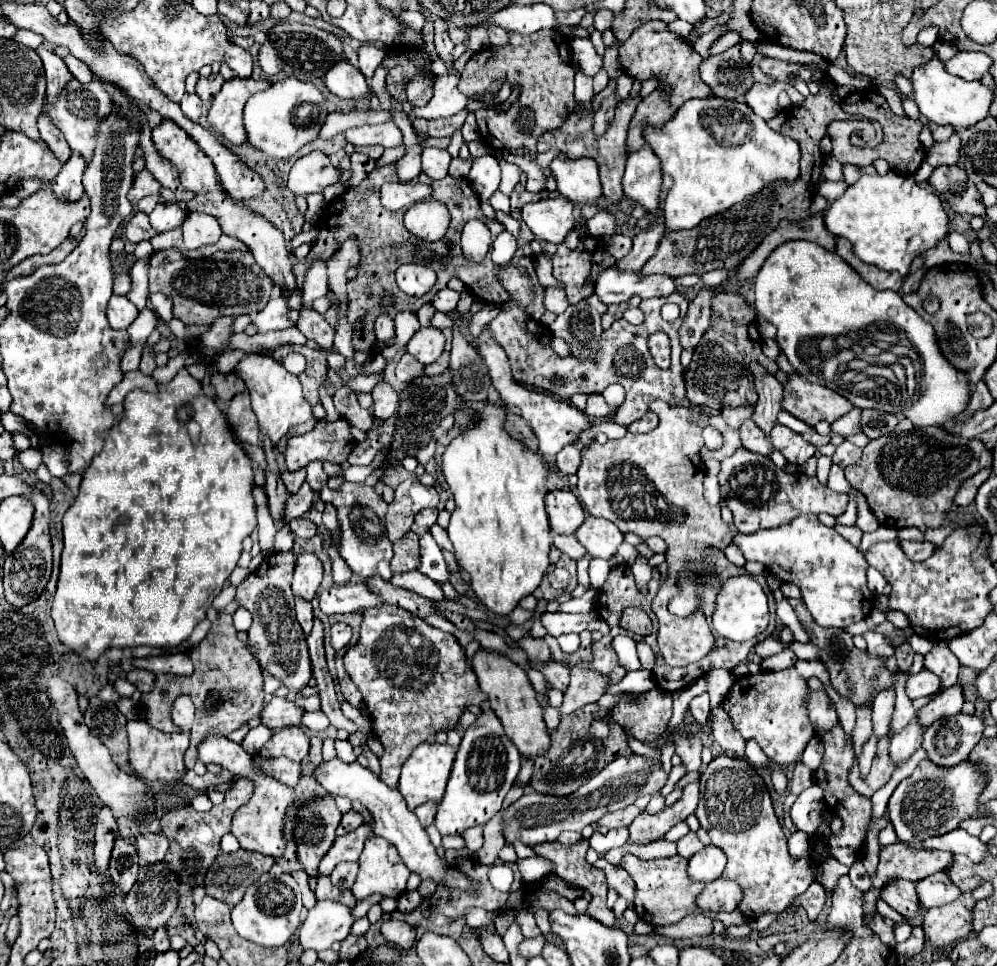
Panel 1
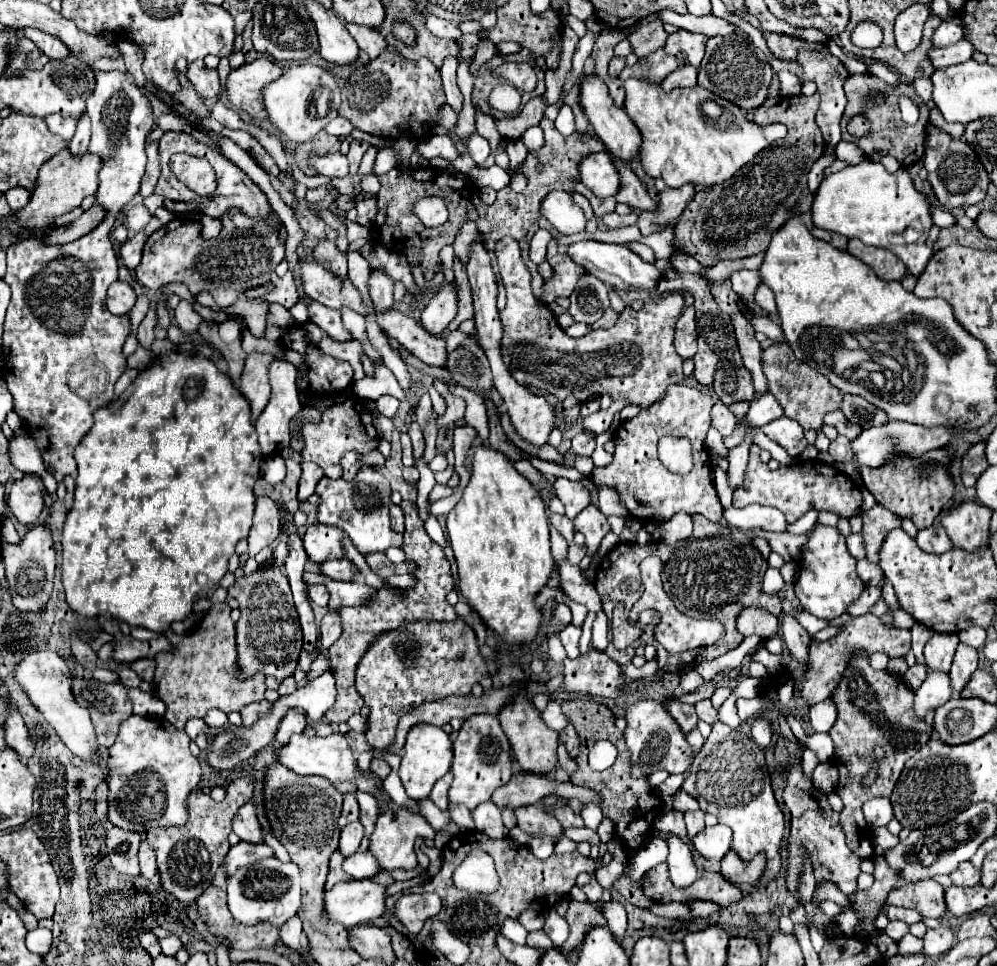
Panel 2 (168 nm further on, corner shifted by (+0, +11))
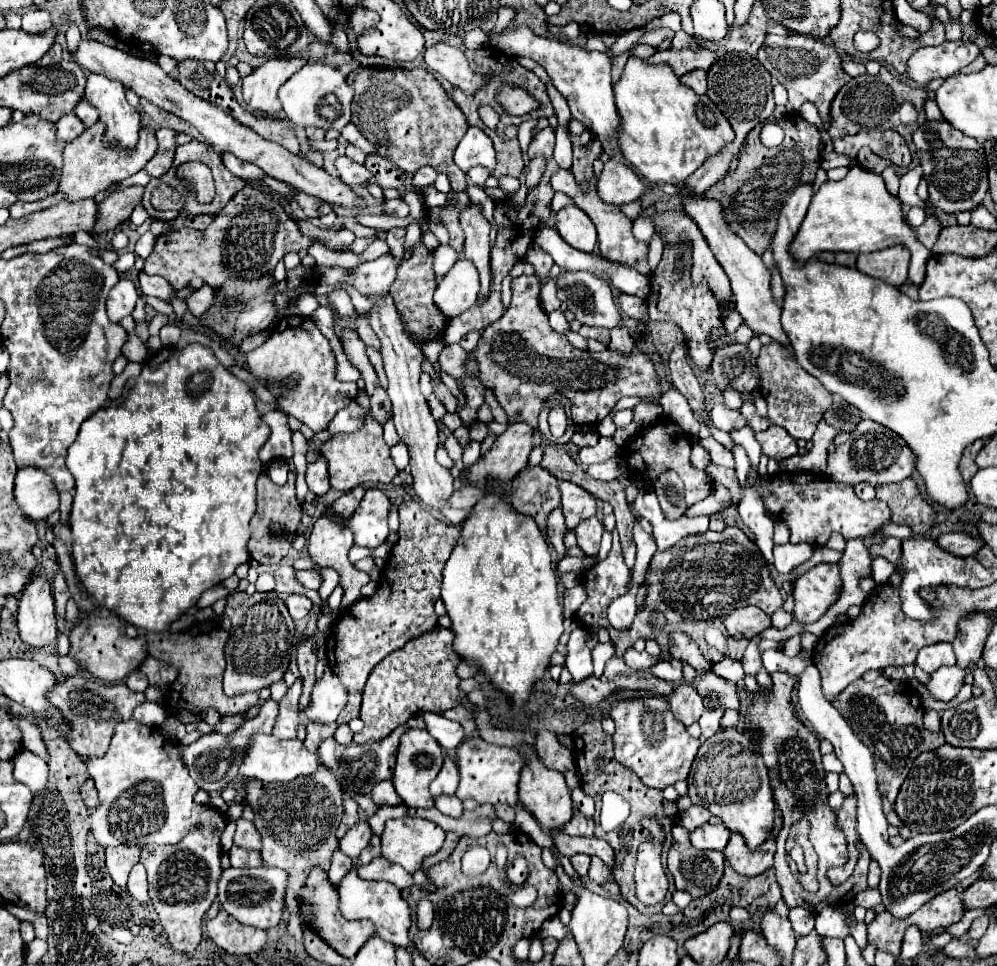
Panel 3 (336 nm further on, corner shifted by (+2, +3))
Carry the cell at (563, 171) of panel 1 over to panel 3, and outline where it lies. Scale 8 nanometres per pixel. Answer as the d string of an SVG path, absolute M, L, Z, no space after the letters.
M614 159L604 163L604 169L596 179L598 197L604 203L612 203L612 205L636 201L646 193L646 189L648 189L648 185L642 183L630 167L626 167L624 163L618 163Z

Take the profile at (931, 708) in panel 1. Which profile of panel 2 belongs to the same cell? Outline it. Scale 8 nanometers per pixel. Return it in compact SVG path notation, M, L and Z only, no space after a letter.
M960 643L954 655L954 663L952 663L952 671L950 671L950 679L952 679L952 689L954 689L954 697L960 695L960 691L964 689L964 685L968 683L968 679L972 677L972 673L978 667L978 651L970 645Z

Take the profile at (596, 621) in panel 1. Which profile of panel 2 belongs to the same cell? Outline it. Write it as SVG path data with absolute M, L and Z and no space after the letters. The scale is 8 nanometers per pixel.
M594 613L588 615L586 623L582 626L582 638L579 641L579 650L581 654L588 653L591 649L592 625L594 621Z

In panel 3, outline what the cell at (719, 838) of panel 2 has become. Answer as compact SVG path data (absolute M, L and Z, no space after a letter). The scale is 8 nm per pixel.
M710 825L696 829L690 833L690 843L700 851L722 851L728 845L730 831L724 825Z

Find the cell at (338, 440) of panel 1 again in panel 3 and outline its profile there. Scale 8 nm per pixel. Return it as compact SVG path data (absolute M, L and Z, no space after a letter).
M366 417L364 425L354 433L336 433L322 443L320 455L328 461L330 487L350 491L360 483L390 483L398 469L390 459L390 447L382 439L382 425L374 417Z

